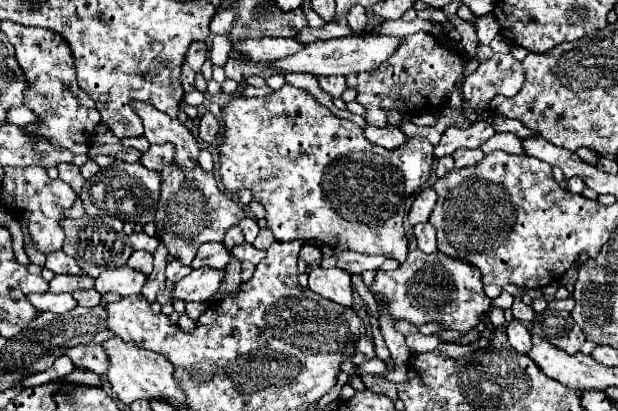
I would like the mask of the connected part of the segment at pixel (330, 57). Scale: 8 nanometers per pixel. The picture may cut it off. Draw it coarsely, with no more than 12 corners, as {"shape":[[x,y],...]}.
{"shape":[[380,33],[308,43],[274,63],[228,59],[226,77],[372,71],[402,43]]}

